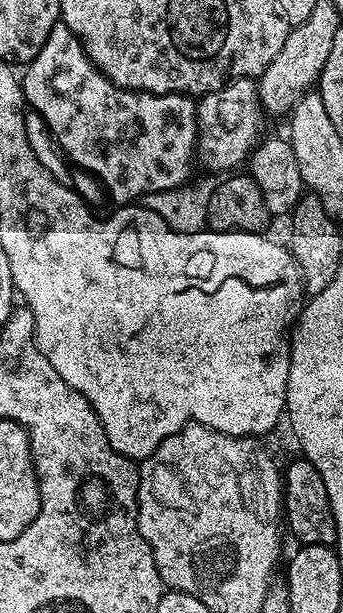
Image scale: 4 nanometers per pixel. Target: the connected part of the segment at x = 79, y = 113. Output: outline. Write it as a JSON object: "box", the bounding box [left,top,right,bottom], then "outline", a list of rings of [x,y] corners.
{"box":[23,23,197,207],"outline":[[[60,23],[55,27],[51,27],[51,35],[47,35],[47,43],[43,43],[39,55],[35,55],[35,59],[28,62],[26,69],[29,70],[26,71],[25,77],[23,73],[23,88],[25,90],[25,100],[31,106],[32,112],[34,109],[49,124],[50,131],[57,136],[57,141],[65,148],[66,155],[79,168],[94,173],[105,184],[106,191],[118,201],[116,203],[118,206],[124,207],[136,202],[138,199],[144,198],[146,193],[158,193],[168,189],[182,188],[190,180],[190,178],[188,179],[189,172],[192,171],[193,165],[195,166],[195,150],[197,148],[197,107],[194,98],[184,93],[135,93],[131,89],[121,89],[115,83],[107,80],[95,68],[93,62],[89,60],[89,56],[85,53],[81,40],[66,25]]]}

